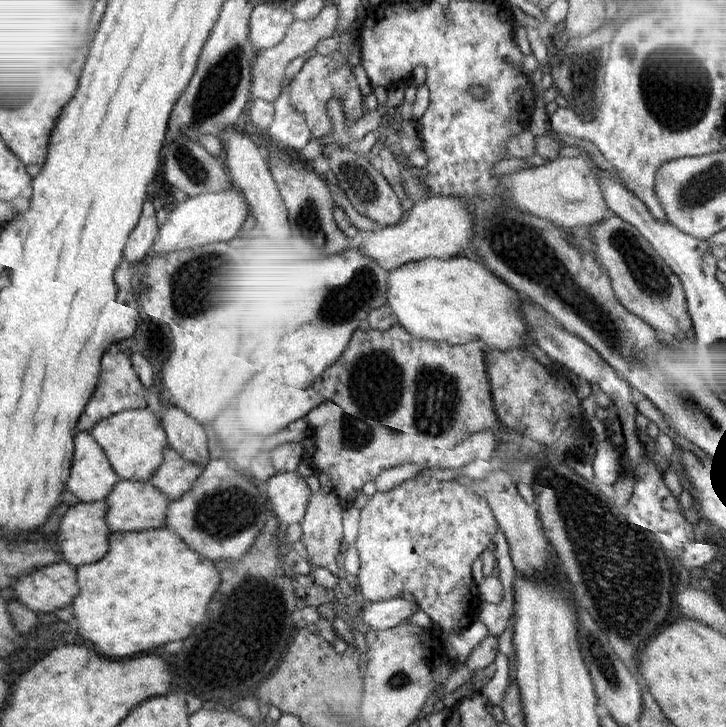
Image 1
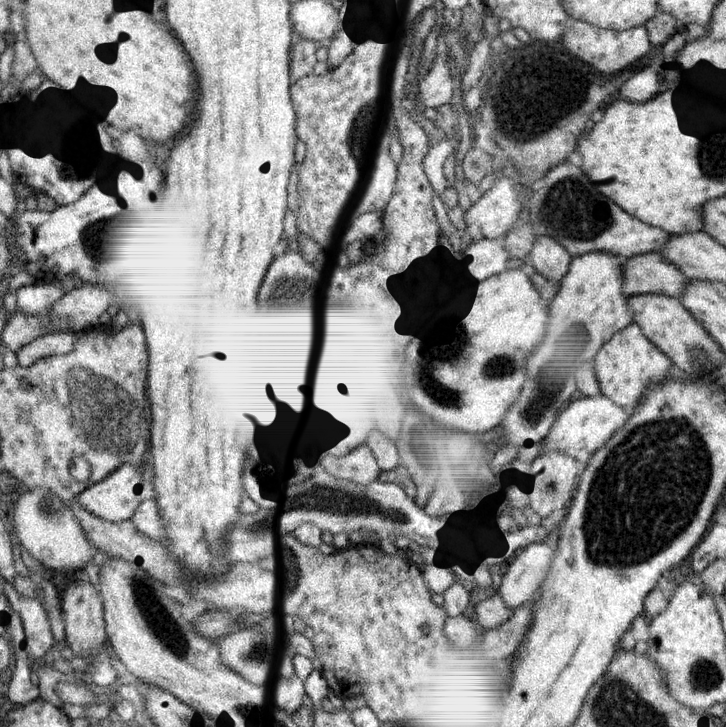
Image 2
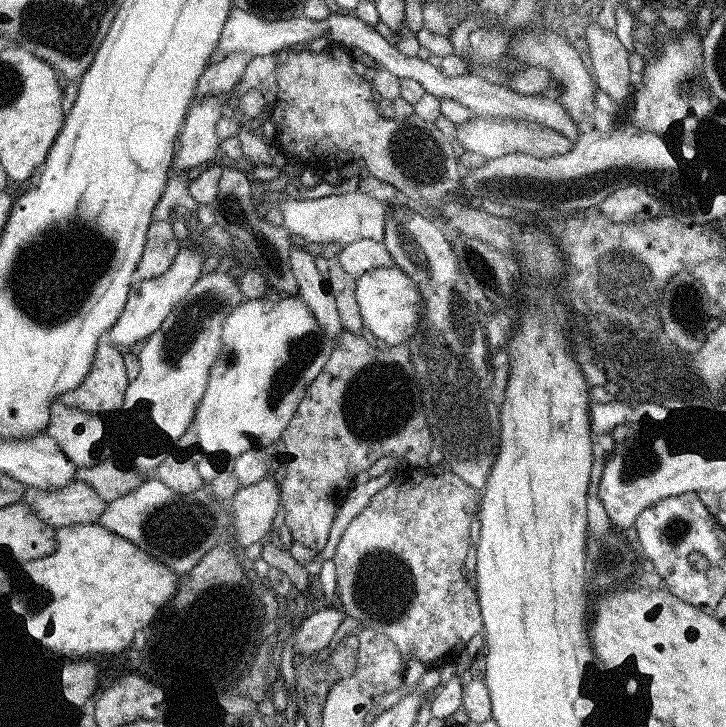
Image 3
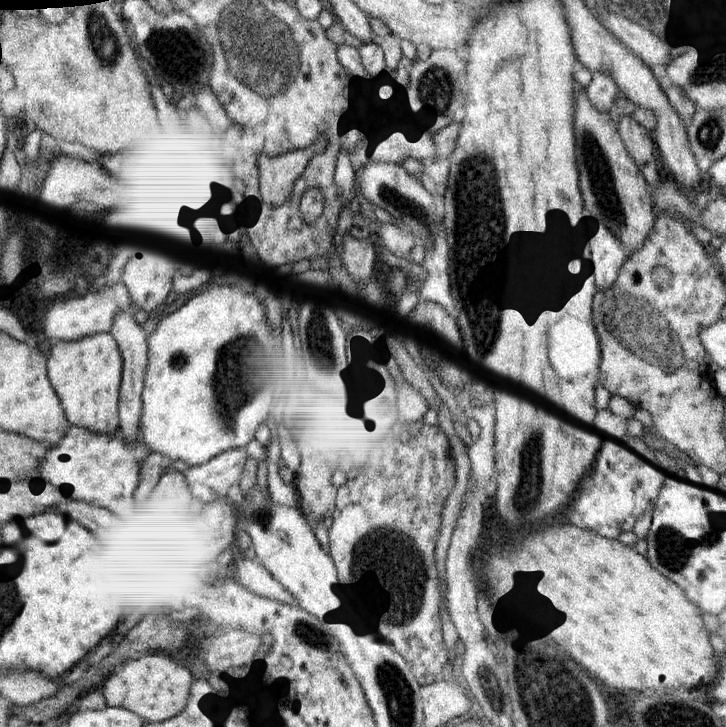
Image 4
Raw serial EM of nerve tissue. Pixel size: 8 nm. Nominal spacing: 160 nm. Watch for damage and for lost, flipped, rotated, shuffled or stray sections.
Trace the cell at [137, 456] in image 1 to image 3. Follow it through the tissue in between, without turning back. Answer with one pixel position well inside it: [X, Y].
[84, 440]

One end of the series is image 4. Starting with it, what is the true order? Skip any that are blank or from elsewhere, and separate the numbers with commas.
4, 2, 3, 1

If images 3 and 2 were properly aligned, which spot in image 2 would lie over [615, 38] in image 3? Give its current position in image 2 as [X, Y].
[86, 664]

